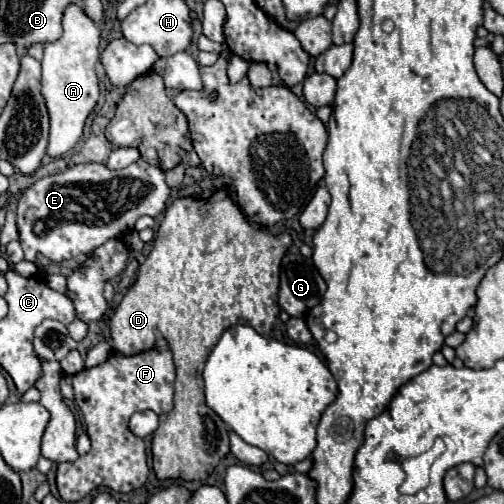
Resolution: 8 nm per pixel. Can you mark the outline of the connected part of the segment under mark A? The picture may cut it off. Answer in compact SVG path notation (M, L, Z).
M76 4L66 8L62 26L64 26L64 34L60 36L60 40L48 42L44 46L44 58L42 58L42 96L46 100L46 108L50 114L50 136L48 136L46 154L50 158L58 158L76 146L76 142L84 134L86 118L94 110L100 96L98 76L94 72L94 66L100 58L98 26Z

